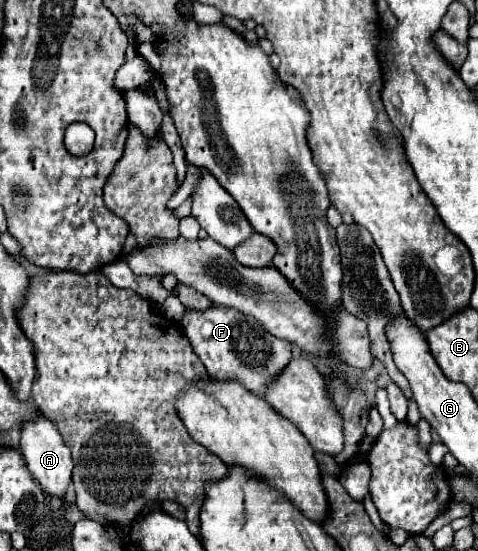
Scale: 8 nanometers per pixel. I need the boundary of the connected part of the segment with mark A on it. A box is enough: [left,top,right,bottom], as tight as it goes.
[20,415,72,495]

